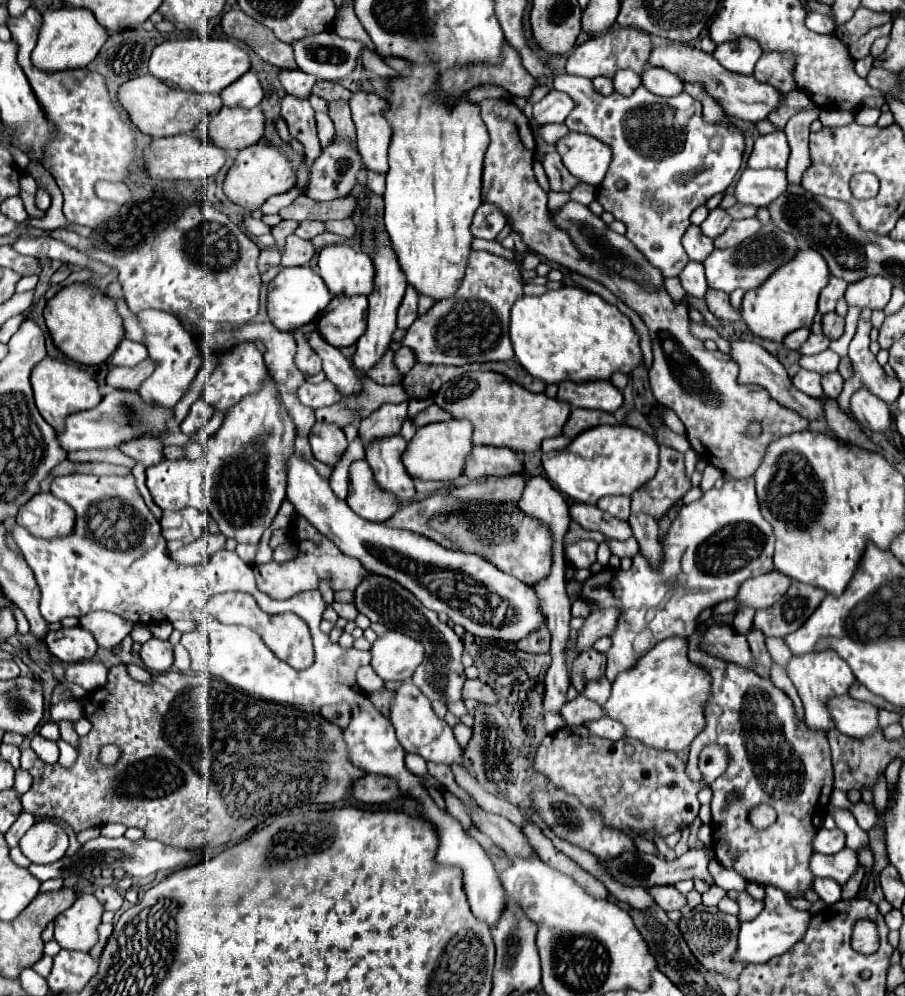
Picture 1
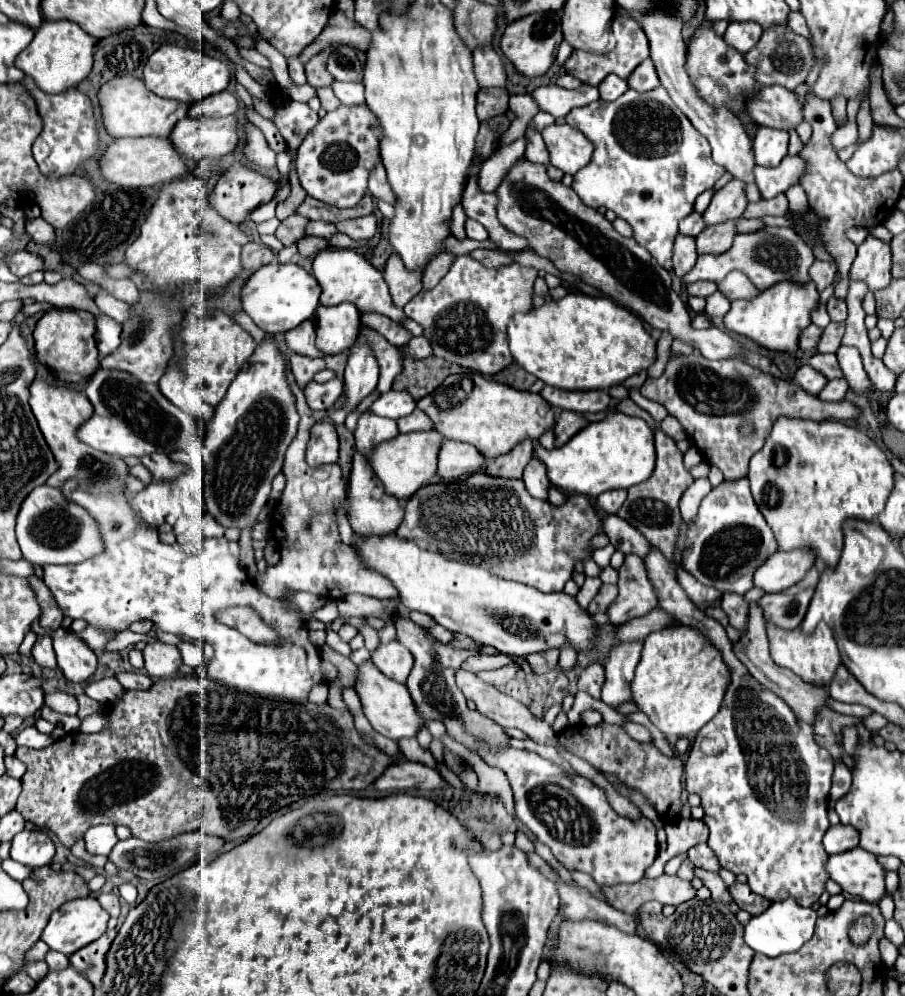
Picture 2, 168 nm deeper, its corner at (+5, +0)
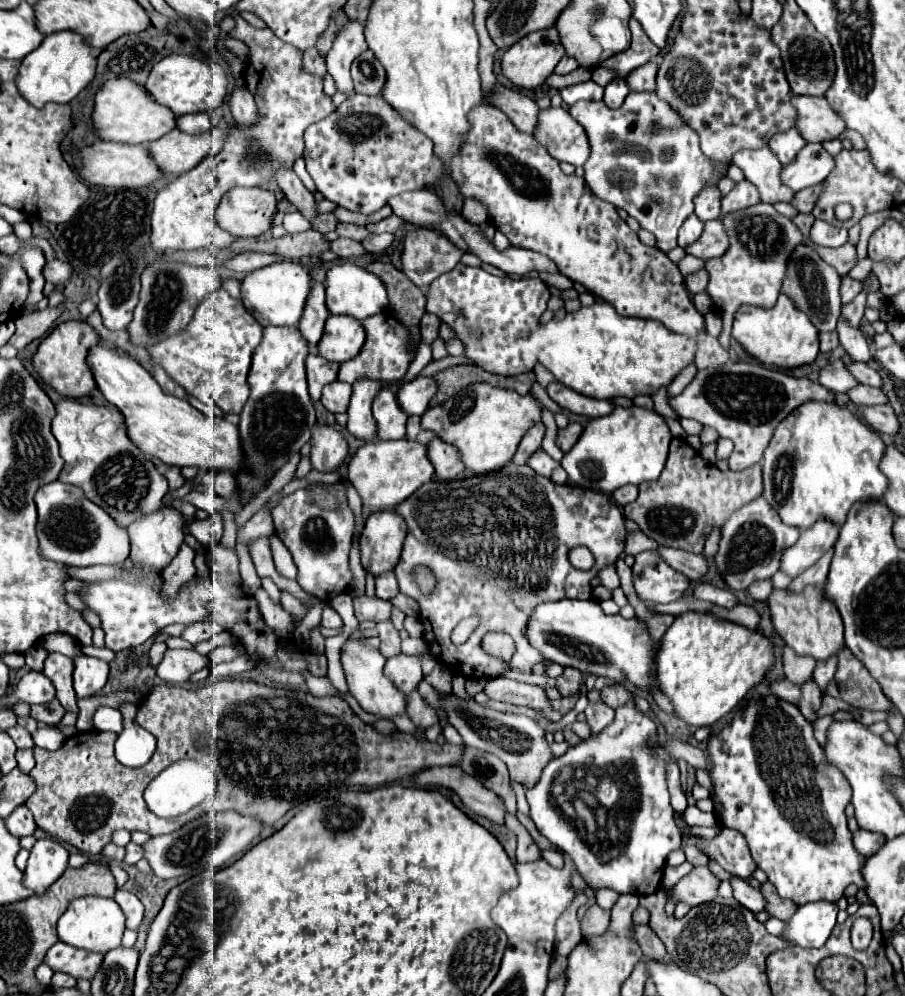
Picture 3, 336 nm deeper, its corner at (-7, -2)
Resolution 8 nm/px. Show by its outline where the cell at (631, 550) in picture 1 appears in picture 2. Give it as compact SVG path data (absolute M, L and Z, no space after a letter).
M626 556L618 574L620 594L608 608L612 624L624 624L632 618L648 614L658 606L656 590L648 580L646 564L640 560L640 556Z

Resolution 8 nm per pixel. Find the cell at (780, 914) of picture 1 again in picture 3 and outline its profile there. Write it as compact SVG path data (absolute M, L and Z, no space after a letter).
M808 902L798 906L780 938L788 946L822 948L836 924L836 914L838 906L834 902Z

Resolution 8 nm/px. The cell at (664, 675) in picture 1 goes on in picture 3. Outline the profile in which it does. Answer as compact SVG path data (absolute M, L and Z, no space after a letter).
M686 612L676 616L674 624L662 636L656 654L656 672L664 696L674 706L674 714L688 726L706 728L722 720L726 714L730 714L730 710L748 694L748 690L764 680L764 674L772 666L772 662L774 646L766 636L760 636L754 630L748 630L726 620L718 620L710 614Z

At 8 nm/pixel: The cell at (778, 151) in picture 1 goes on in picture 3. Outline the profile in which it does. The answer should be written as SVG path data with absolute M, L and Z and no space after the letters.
M792 128L792 130L786 130L786 132L774 134L774 136L770 138L768 146L772 148L772 152L778 156L778 160L780 160L782 164L788 164L790 160L794 160L796 152L806 146L806 142L804 142L804 138L798 134L798 130Z

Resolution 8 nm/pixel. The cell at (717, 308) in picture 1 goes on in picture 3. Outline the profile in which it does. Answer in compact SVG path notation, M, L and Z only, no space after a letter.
M700 270L692 276L688 276L686 280L686 288L692 292L692 294L698 294L698 292L706 292L706 286L708 286L708 272L706 270Z

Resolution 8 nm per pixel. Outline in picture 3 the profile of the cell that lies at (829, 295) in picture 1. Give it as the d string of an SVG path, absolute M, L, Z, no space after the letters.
M808 242L808 246L816 248L816 252L820 254L820 258L824 262L828 262L830 266L834 266L840 276L846 276L848 270L856 264L856 248L852 244L844 244L840 248L824 248L824 246Z

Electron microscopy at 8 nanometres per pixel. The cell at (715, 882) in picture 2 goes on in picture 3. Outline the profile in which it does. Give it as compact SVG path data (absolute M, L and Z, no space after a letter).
M732 876L730 878L730 884L732 884L732 890L734 890L734 898L744 906L748 908L750 912L758 914L764 910L764 898L760 894L760 890L752 888L746 880L738 878L738 876Z

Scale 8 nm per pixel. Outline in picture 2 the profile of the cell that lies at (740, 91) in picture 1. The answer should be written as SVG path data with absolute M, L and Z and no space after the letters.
M762 86L760 96L748 104L748 114L760 126L794 130L802 122L800 106L798 94L780 86Z

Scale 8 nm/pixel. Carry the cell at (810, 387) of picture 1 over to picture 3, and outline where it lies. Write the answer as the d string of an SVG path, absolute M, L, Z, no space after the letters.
M834 360L826 368L822 368L818 382L832 392L846 392L846 390L850 390L852 386L858 384L854 380L854 376L846 370L842 360Z

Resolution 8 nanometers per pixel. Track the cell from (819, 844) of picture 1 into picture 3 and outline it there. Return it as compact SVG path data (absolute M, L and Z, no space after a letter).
M858 830L858 832L854 834L852 842L854 842L854 848L856 848L864 858L868 858L868 856L876 854L876 852L882 848L882 844L886 842L886 838L884 838L882 834L870 832L870 830Z

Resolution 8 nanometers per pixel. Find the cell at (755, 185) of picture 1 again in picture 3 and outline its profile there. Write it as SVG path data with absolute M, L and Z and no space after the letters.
M806 144L796 158L782 166L782 182L798 192L808 186L820 184L834 168L834 158L822 148L822 144Z

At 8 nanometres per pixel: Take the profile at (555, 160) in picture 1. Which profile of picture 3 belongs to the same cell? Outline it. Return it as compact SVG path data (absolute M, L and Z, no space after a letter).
M500 86L494 94L494 104L514 122L514 126L524 132L524 134L532 134L538 128L538 114L540 108L536 106L536 102L528 96L522 96L518 90L508 90L504 86Z

